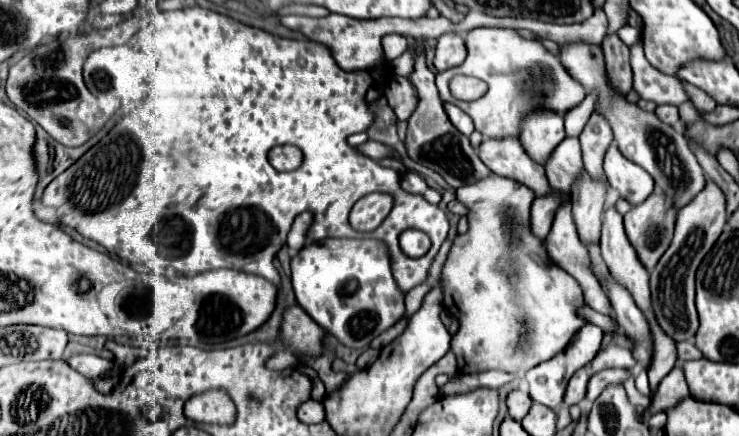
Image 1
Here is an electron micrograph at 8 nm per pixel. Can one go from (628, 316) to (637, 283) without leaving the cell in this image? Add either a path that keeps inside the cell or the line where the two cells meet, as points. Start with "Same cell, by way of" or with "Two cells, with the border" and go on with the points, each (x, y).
Two cells, with the border (610, 272), (620, 283), (625, 284), (628, 291), (631, 291), (636, 305), (648, 315)

